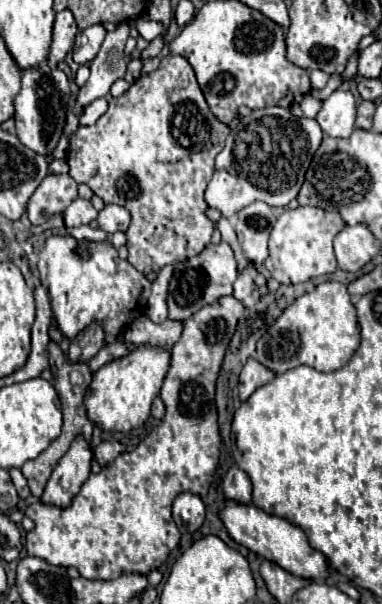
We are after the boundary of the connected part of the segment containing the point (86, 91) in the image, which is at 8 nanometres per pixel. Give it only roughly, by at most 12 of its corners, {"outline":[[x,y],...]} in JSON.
{"outline":[[134,22],[106,32],[90,62],[90,78],[68,112],[66,134],[76,132],[82,108],[108,94],[126,72],[124,44]]}

